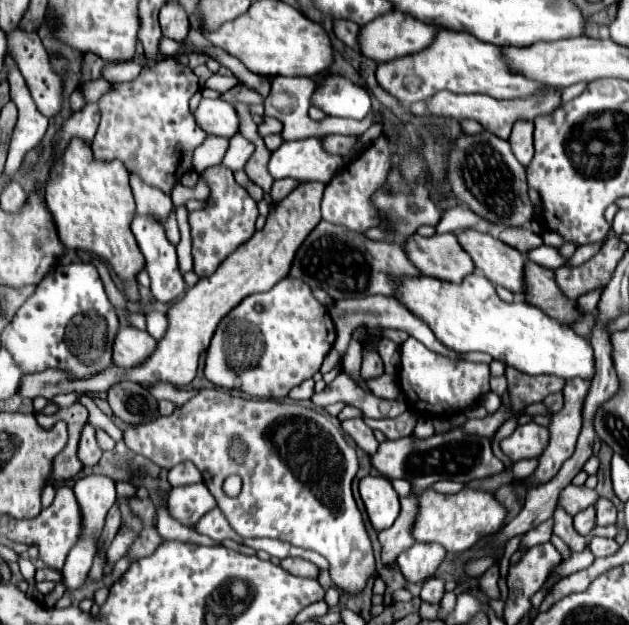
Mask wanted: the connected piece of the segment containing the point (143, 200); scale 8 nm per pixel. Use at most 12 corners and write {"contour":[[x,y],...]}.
{"contour":[[131,175],[139,215],[165,221],[171,197]]}

